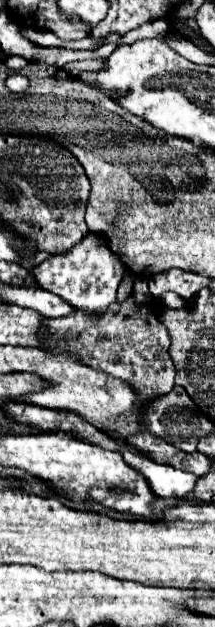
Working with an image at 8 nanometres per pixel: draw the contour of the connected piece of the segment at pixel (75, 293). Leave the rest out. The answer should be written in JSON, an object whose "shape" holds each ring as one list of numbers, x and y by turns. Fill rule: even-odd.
{"shape":[[88,234,82,242,74,244,66,254,48,256,42,264,30,270,30,276,42,290,60,296,64,302,80,312,94,312,102,316,108,306,116,300,116,290,124,276,124,264,98,236]]}

